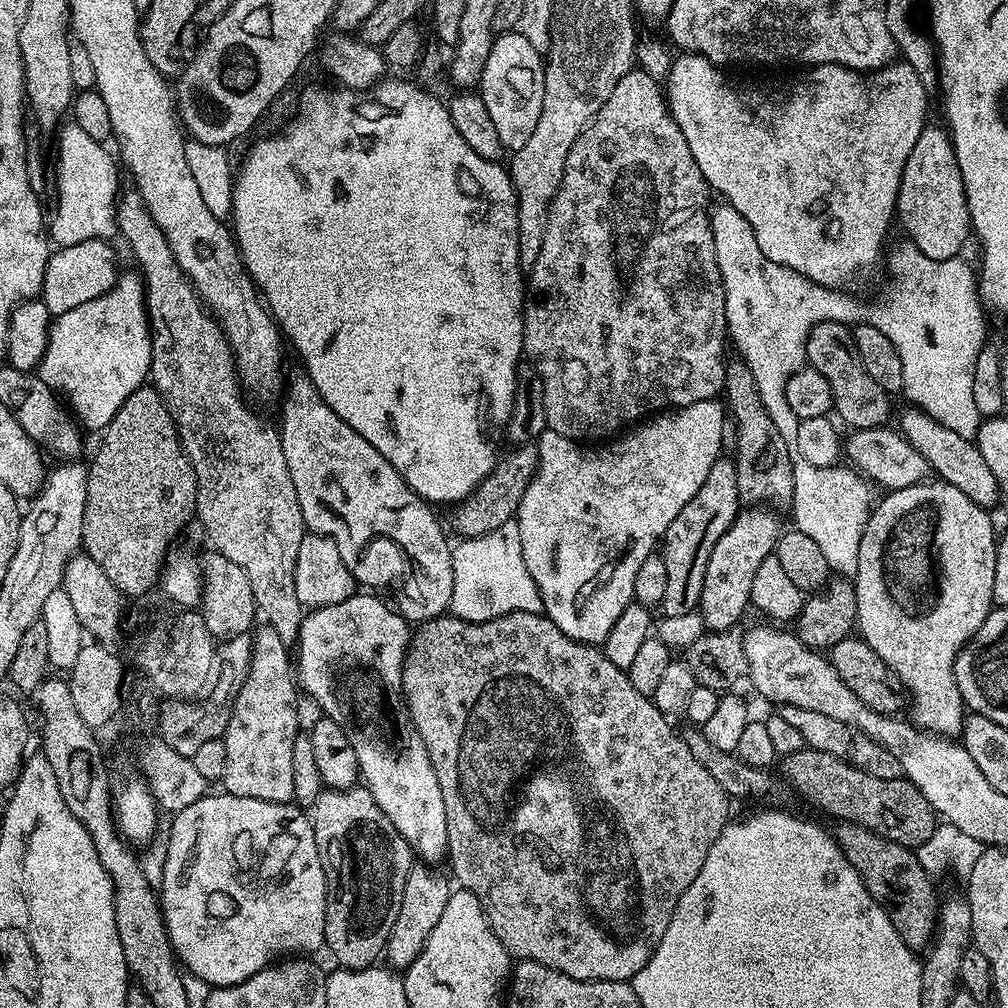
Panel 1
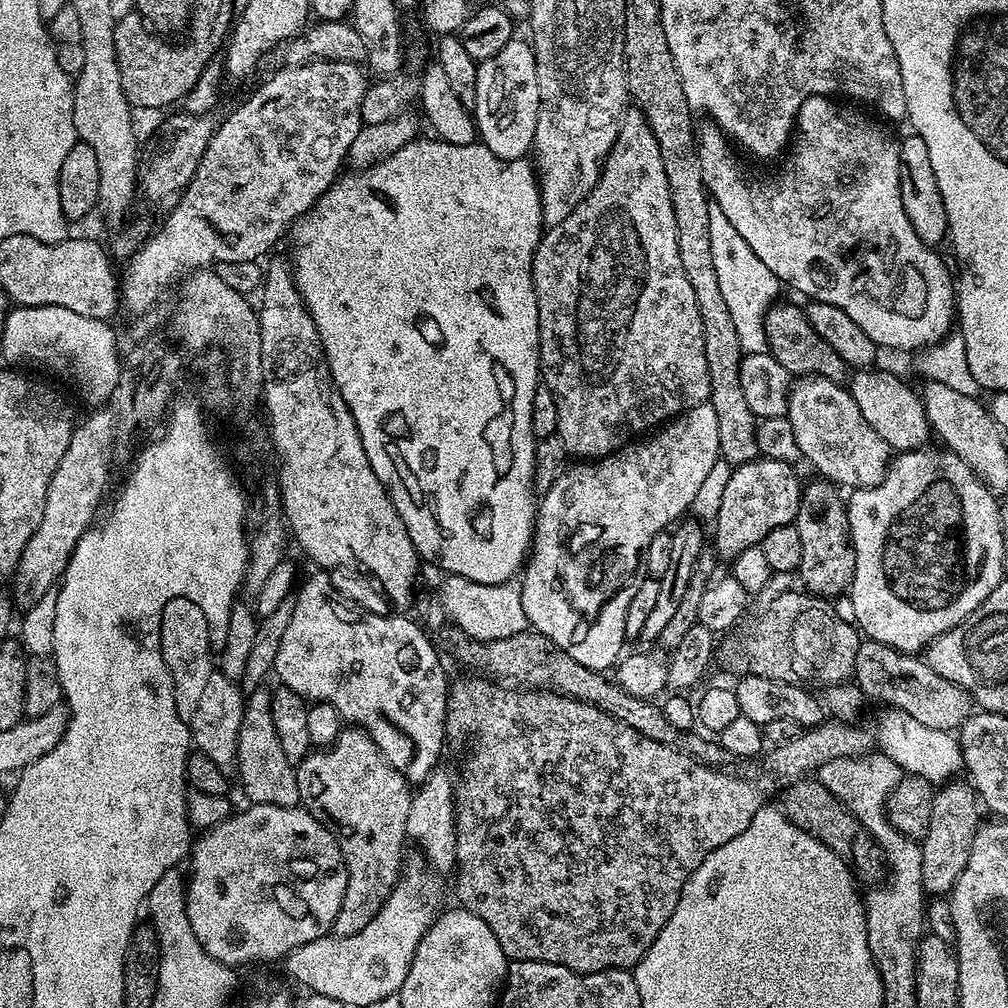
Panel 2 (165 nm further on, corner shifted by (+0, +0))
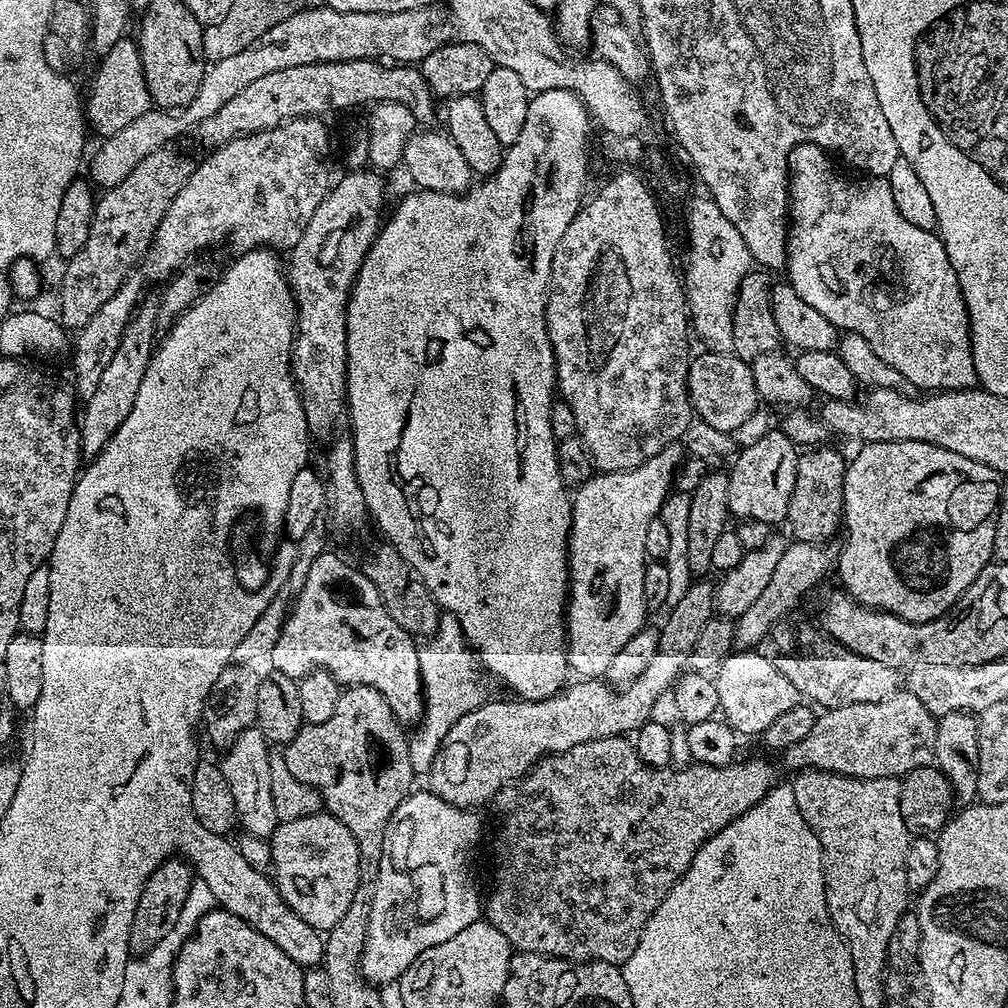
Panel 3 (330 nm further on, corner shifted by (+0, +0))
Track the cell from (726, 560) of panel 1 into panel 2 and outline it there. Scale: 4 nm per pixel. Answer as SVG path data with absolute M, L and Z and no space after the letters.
M757 458L749 464L733 467L730 482L723 493L722 506L714 519L716 545L714 551L721 561L731 562L742 550L760 545L778 526L793 523L800 509L802 480L796 477L796 468L785 461Z

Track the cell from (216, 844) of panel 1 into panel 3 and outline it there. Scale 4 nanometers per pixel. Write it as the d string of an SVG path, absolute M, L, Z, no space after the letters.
M327 811L294 822L277 823L270 837L272 846L271 879L286 906L317 932L326 934L346 914L360 881L360 855L354 834Z

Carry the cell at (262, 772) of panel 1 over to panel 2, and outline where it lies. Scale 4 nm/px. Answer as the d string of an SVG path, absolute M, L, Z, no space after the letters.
M257 690L245 699L241 726L235 731L234 765L240 775L240 784L251 803L295 808L300 804L296 769L286 758L278 742L278 733L274 731L274 716L270 714L272 692L264 691Z

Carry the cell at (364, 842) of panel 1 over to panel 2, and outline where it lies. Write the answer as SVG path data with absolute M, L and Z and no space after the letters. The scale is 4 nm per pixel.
M355 726L345 727L333 744L309 752L303 762L295 765L295 769L300 804L314 819L322 822L322 826L332 831L348 871L346 894L342 894L342 906L338 910L338 918L334 918L332 923L332 932L337 936L358 934L358 930L366 930L374 914L382 910L386 898L390 898L394 886L400 881L402 865L405 863L404 840L408 836L406 814L410 810L413 789L407 778L386 762L367 732Z

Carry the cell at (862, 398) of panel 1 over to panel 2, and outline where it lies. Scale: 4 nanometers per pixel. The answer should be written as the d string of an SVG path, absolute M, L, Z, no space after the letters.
M783 302L773 304L764 315L764 333L768 339L767 351L797 377L821 376L822 379L830 379L841 385L849 379L848 364L842 362L842 358L838 358L838 353L830 347L830 342L826 342L826 338L820 338L818 330L810 326L807 311L803 307Z

